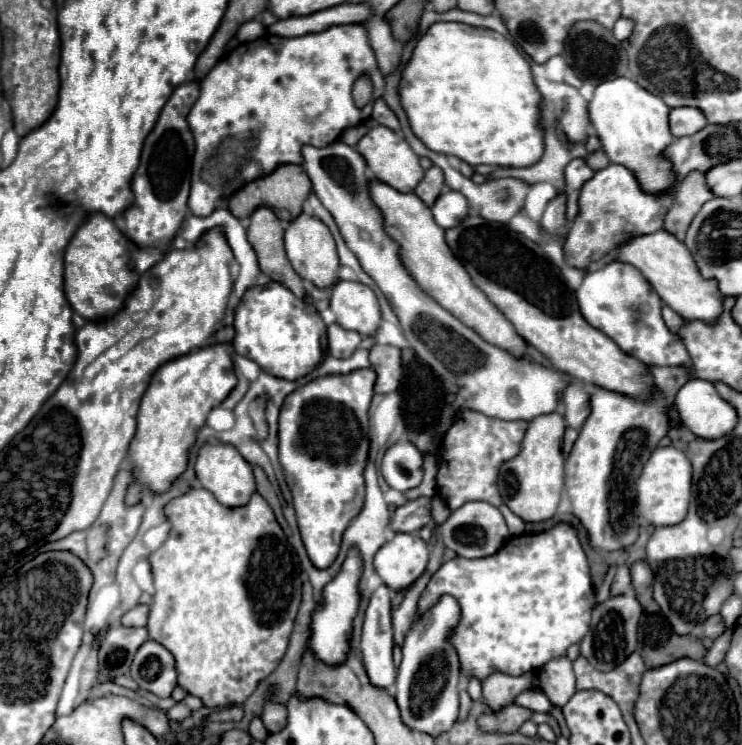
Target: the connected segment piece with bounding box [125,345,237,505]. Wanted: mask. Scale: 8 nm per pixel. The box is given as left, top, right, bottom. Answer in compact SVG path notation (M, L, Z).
M227 345L197 349L157 369L141 399L137 433L129 443L127 457L135 481L127 487L125 505L137 505L147 491L161 495L171 489L187 469L189 451L195 445L197 431L205 425L207 413L217 407L235 385L237 377Z

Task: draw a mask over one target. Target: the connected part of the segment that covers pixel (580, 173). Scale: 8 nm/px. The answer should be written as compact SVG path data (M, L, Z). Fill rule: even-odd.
M573 159L565 169L565 193L567 193L567 221L573 221L577 215L577 197L585 181L593 177L593 169L587 167L585 159Z

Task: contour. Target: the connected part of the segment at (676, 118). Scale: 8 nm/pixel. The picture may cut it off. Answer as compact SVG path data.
M677 107L677 109L671 109L669 113L669 125L675 137L685 137L701 131L707 125L707 119L701 109Z

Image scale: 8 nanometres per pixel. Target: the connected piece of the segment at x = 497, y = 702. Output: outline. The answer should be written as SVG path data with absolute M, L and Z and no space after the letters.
M493 673L483 681L483 699L491 711L499 711L515 703L515 697L527 689L537 685L537 677L533 673L525 673L519 677L511 677L505 673Z

